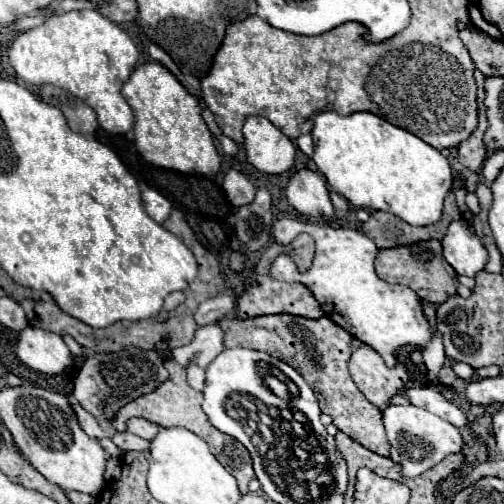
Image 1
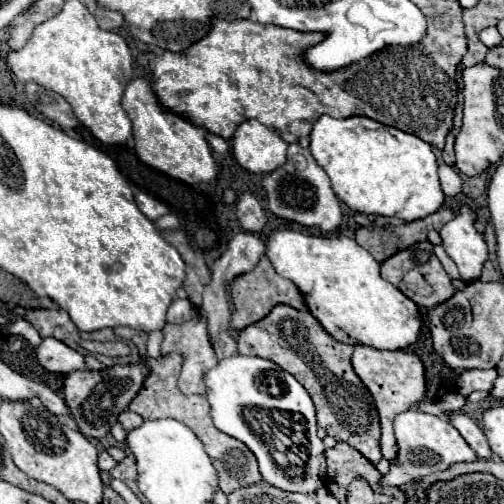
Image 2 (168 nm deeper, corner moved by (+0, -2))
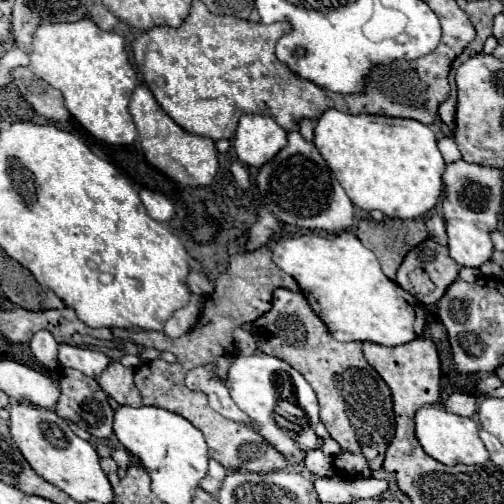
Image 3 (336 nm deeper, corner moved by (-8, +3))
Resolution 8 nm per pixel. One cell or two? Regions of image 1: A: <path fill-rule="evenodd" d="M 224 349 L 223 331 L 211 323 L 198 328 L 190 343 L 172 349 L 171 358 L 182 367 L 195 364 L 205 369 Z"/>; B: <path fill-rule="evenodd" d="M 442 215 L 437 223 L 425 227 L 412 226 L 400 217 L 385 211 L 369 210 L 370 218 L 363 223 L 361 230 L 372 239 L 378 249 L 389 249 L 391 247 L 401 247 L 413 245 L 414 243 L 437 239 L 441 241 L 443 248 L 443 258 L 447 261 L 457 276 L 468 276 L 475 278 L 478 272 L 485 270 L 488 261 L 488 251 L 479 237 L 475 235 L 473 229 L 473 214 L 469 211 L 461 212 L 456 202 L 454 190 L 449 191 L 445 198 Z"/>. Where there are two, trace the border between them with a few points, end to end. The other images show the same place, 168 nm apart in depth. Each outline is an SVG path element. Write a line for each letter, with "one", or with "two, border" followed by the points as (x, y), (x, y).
A: one
B: two, border (463, 212), (459, 219), (454, 220), (447, 227), (441, 240)

